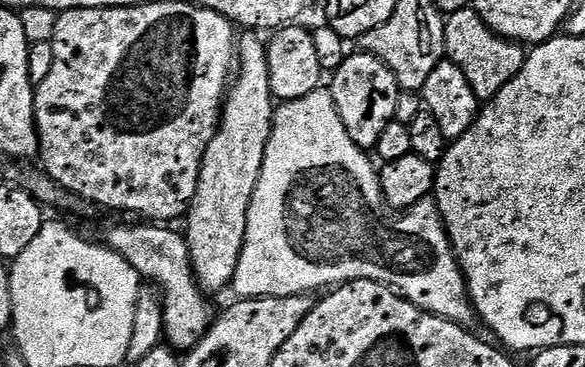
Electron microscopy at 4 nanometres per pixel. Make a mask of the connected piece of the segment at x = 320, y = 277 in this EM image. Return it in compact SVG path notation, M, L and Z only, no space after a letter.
M318 89L307 96L301 96L291 102L284 102L274 112L274 123L271 135L268 137L263 168L260 170L259 180L248 209L247 228L243 234L243 254L239 257L239 264L235 269L233 280L233 288L235 287L237 293L235 295L243 299L289 298L290 295L314 293L313 291L318 287L334 289L345 283L345 245L347 245L347 283L373 277L377 277L379 283L379 255L383 255L383 251L387 251L387 239L383 239L383 227L379 227L379 223L375 223L375 215L371 215L371 207L367 207L367 203L375 203L375 199L384 199L381 188L375 191L375 183L380 180L380 172L374 162L367 167L371 161L373 161L372 156L349 137L349 133L337 113L337 105L333 101L330 90Z

